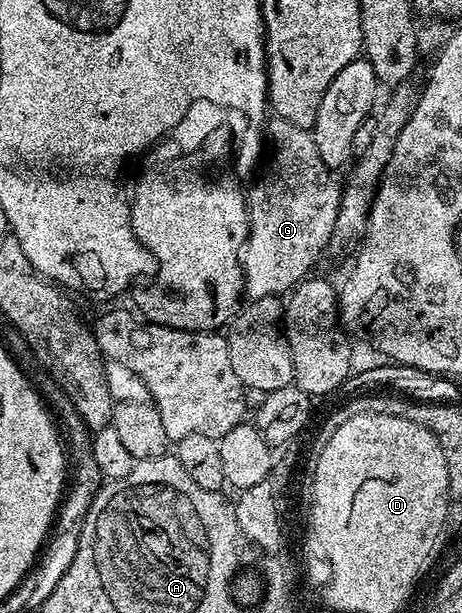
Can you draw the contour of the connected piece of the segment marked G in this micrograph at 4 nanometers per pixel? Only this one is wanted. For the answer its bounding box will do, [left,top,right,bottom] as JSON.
[242,117,342,301]

